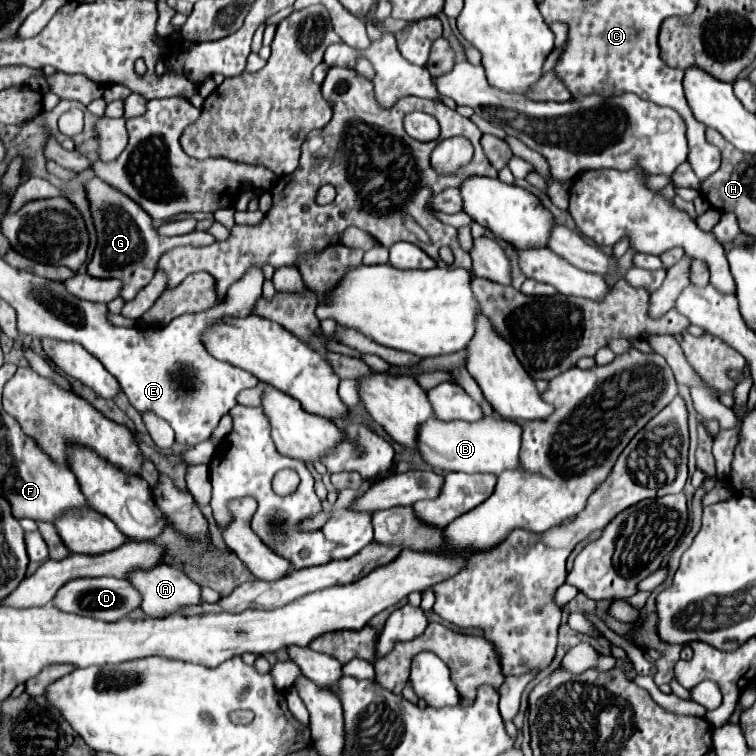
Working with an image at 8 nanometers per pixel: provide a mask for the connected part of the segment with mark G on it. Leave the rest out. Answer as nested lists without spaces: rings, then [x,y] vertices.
[[[98,176],[88,180],[84,184],[84,190],[86,190],[88,204],[90,204],[92,220],[96,224],[94,228],[96,228],[96,238],[98,238],[94,256],[88,262],[86,272],[90,276],[100,276],[100,278],[118,278],[122,282],[120,298],[124,302],[134,300],[136,294],[152,280],[156,272],[156,262],[162,256],[162,252],[176,248],[176,246],[188,246],[188,244],[208,246],[214,242],[214,236],[210,232],[198,232],[198,230],[184,234],[184,236],[174,236],[174,238],[158,236],[156,228],[152,226],[152,218],[140,208],[140,204],[136,204],[126,194],[120,194],[120,190],[112,188]]]

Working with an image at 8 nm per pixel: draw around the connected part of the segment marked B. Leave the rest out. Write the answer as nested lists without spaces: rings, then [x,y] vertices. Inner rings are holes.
[[[482,418],[480,422],[440,422],[428,420],[420,426],[418,448],[422,458],[436,468],[448,472],[466,472],[466,474],[500,474],[504,470],[520,468],[520,440],[522,428],[504,418]]]

